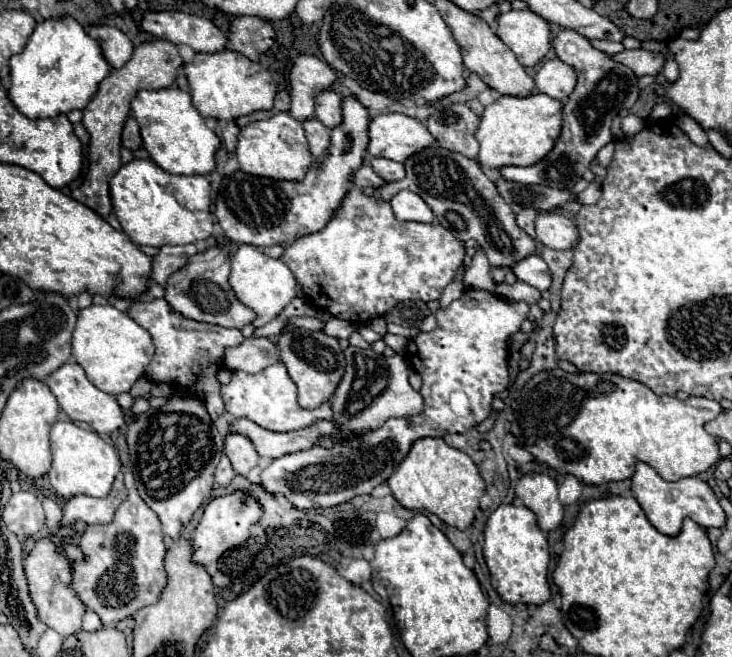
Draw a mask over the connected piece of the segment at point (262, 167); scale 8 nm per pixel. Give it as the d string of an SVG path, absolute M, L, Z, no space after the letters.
M277 113L271 119L255 121L239 129L235 157L241 171L257 177L267 177L275 181L301 181L315 163L315 157L309 153L309 145L303 133L303 127L289 113Z

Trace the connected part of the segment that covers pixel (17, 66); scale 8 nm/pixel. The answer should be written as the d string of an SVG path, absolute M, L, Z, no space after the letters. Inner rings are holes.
M47 19L35 27L25 49L11 57L9 99L27 119L57 117L73 109L85 109L109 71L111 67L103 59L97 41L75 19Z

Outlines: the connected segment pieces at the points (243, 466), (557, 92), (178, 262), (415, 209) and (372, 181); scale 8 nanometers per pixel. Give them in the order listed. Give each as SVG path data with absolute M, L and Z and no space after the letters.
M229 433L225 437L225 455L229 457L235 473L243 477L247 477L257 467L259 461L259 455L255 447L249 443L249 439L237 433Z
M559 59L545 61L535 75L537 91L559 101L565 101L569 97L575 83L577 83L577 75L573 67L561 63Z
M163 245L159 253L151 259L149 279L157 285L165 285L167 277L181 269L191 255L197 253L195 245Z
M399 191L391 199L393 213L399 221L419 221L419 223L433 223L435 215L429 205L413 191Z
M365 163L351 175L351 183L353 183L353 187L359 187L359 189L363 189L363 187L381 187L381 185L385 185L385 179L377 177L375 171Z

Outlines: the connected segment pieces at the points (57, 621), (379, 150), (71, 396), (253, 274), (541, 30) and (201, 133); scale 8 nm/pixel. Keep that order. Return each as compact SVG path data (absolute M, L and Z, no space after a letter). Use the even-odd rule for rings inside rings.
M53 535L39 539L33 551L29 553L29 557L25 559L25 575L29 581L31 599L39 611L39 619L47 623L51 629L55 629L61 637L69 637L81 629L81 617L85 613L85 607L81 607L81 601L77 599L77 595L69 591L69 563L71 561L61 551L57 551L57 543L61 543L61 539L55 539Z
M381 113L369 123L367 153L373 157L405 161L421 147L431 147L433 135L413 117L403 113Z
M65 363L61 365L55 373L51 373L45 383L49 385L51 393L57 397L57 403L59 407L65 411L65 415L71 419L71 421L85 421L85 423L91 423L91 427L97 431L97 433L113 433L117 431L125 421L123 421L123 411L121 407L117 405L115 397L109 395L109 393L103 393L99 391L87 377L85 377L85 371L81 365L77 363Z
M241 245L237 253L231 257L231 275L229 283L237 295L237 299L255 311L255 327L267 325L273 321L295 297L297 297L297 281L289 267L281 259L269 259L253 245Z
M511 9L497 17L497 37L515 53L521 65L533 67L549 51L551 27L549 21L529 9Z
M181 89L139 91L131 101L131 113L139 123L143 147L151 159L167 173L173 175L207 175L215 169L215 151L219 137L205 125L205 119L191 105L191 95Z

